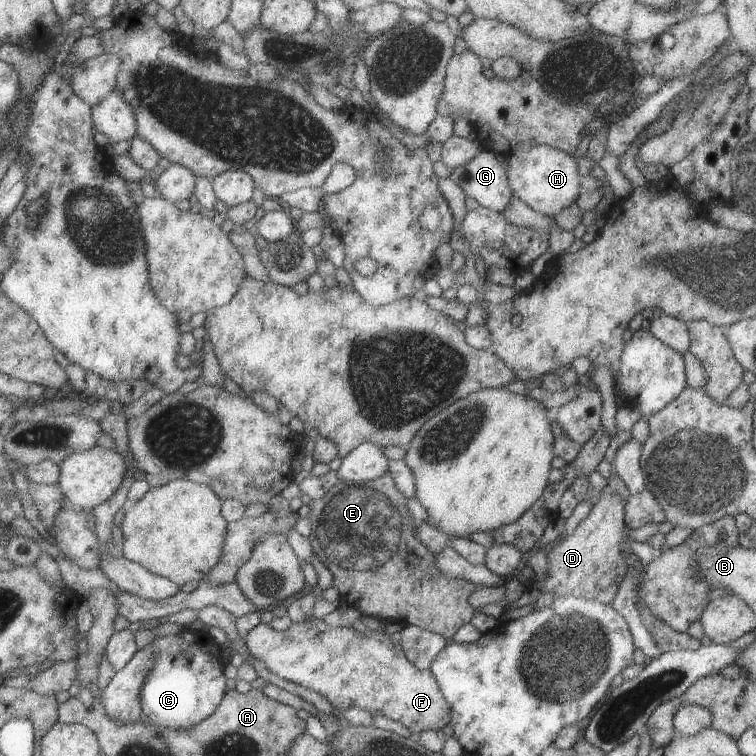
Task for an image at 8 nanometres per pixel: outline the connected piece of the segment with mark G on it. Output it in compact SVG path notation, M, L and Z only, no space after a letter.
M483 149L470 162L452 170L449 178L458 184L466 196L475 198L480 207L488 207L502 213L510 204L512 190L508 184L508 173L505 163L501 162L499 154Z

